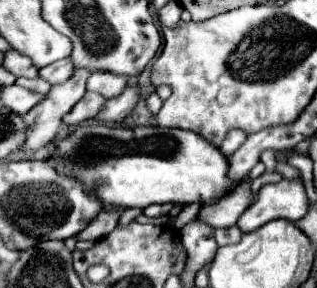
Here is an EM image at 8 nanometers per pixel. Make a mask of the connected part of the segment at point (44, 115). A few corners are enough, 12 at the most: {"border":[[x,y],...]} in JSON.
{"border":[[88,69],[24,115],[28,137],[20,151],[38,151],[54,141],[62,115],[86,93]]}

